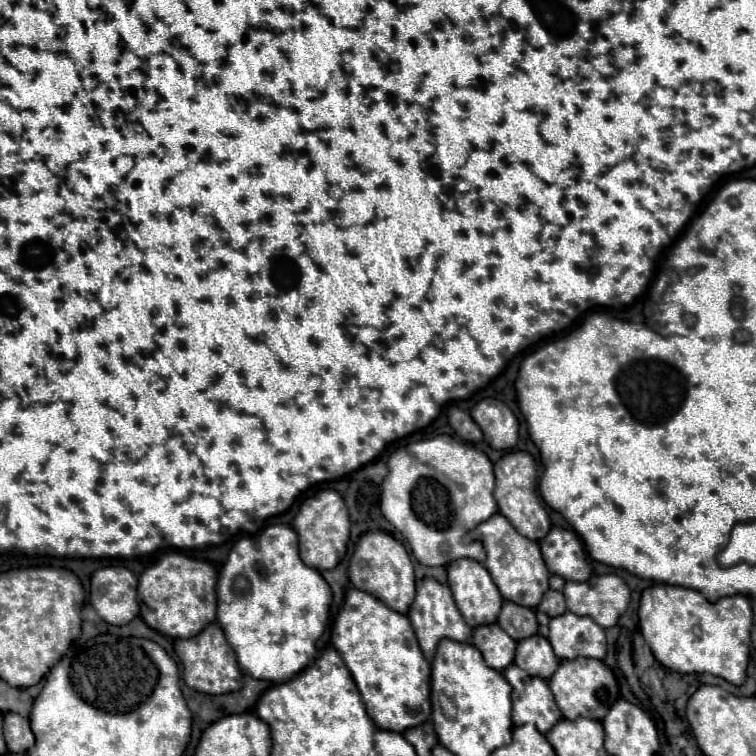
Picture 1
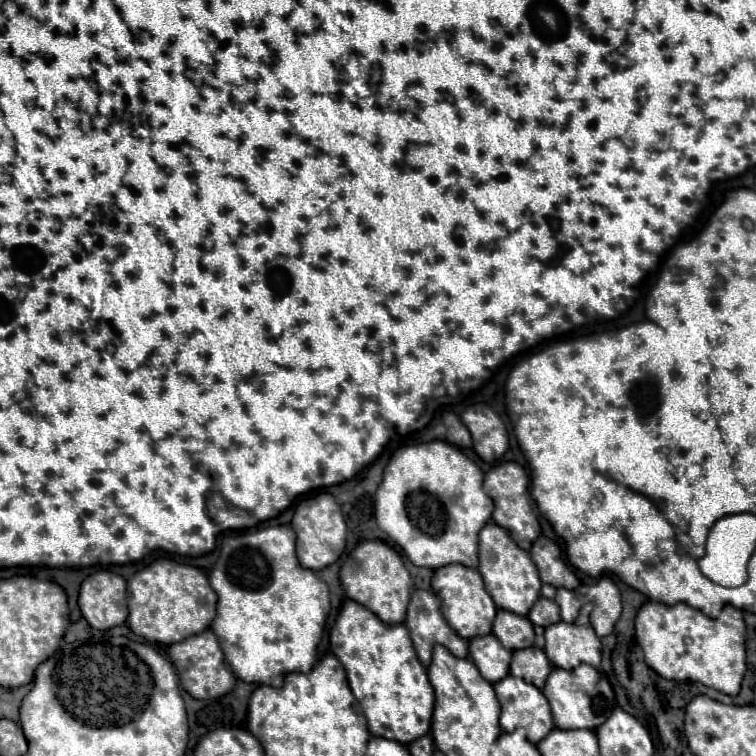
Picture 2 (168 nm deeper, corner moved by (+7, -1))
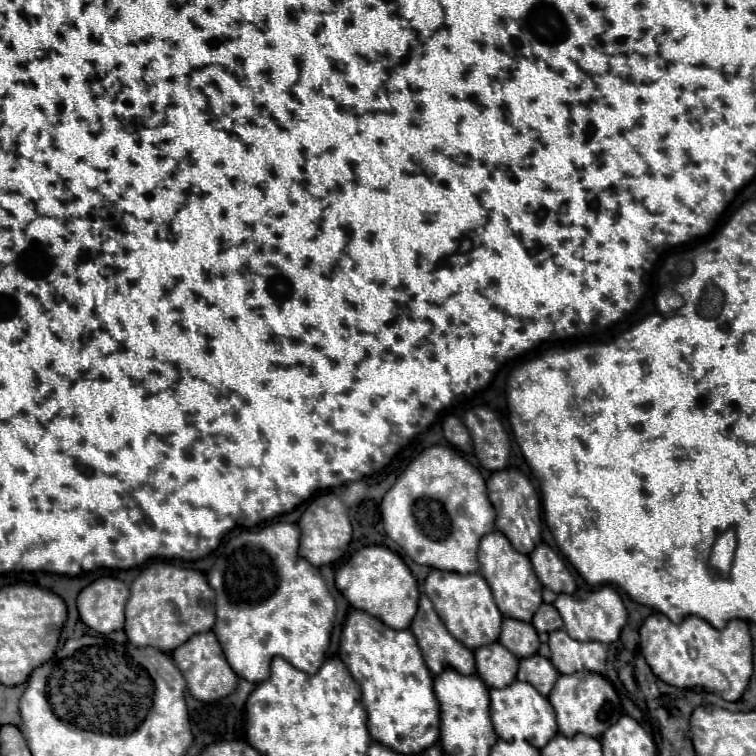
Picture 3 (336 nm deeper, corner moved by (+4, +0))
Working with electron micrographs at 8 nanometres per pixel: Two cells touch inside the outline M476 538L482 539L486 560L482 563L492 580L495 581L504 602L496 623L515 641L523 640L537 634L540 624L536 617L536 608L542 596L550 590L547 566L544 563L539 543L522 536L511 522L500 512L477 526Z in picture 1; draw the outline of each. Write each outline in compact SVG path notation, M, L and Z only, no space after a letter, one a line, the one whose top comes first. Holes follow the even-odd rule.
M500 512L477 526L476 538L482 539L486 560L482 563L495 581L504 600L510 600L526 608L536 609L542 596L550 590L547 566L539 543L522 536Z
M504 600L496 623L515 641L523 640L537 634L540 624L536 617L536 609L526 608Z

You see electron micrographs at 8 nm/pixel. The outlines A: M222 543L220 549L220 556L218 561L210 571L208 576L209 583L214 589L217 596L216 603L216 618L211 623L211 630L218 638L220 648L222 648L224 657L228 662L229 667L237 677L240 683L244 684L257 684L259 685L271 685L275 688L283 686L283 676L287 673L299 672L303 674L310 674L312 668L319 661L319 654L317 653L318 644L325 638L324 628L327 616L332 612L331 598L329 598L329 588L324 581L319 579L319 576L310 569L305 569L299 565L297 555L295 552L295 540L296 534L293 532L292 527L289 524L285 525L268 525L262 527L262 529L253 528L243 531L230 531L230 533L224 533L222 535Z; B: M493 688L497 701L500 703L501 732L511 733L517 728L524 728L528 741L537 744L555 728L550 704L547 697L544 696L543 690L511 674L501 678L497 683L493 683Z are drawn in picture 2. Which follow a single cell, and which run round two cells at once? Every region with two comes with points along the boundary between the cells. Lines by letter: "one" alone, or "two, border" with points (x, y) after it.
A: one
B: one

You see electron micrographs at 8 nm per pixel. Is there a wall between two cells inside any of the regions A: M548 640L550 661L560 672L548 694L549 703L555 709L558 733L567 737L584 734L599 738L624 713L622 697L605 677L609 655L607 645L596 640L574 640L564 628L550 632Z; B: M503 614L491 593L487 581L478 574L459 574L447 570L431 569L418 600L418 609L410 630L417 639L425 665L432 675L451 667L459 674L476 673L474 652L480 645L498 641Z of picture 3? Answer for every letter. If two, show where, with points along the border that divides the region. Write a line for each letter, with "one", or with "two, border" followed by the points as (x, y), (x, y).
A: two, border (560, 674), (588, 670), (597, 671), (604, 675)
B: two, border (422, 590), (432, 603), (446, 629), (472, 650)

